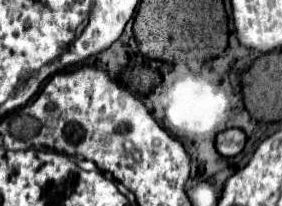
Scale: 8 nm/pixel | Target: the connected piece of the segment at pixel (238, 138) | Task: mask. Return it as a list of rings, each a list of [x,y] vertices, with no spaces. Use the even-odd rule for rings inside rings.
[[[227,129],[223,133],[217,135],[217,151],[223,155],[223,157],[235,157],[243,151],[247,143],[247,135],[241,131],[241,129]]]

